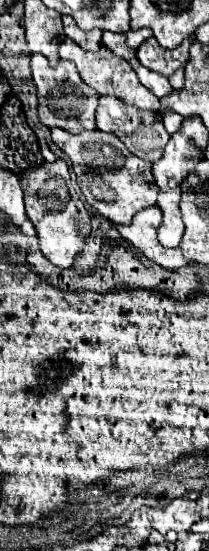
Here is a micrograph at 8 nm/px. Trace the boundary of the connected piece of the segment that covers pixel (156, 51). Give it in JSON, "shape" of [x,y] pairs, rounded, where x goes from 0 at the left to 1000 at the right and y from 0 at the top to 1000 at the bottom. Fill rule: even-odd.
{"shape":[[[914,67],[895,74],[876,74],[837,93],[818,89],[780,89],[751,74],[703,71],[665,93],[656,93],[656,107],[684,122],[732,125],[742,132],[770,132],[789,140],[828,136],[856,122],[885,118],[895,103],[904,103],[904,82],[914,82]],[[885,107],[885,111],[876,111]]]}

